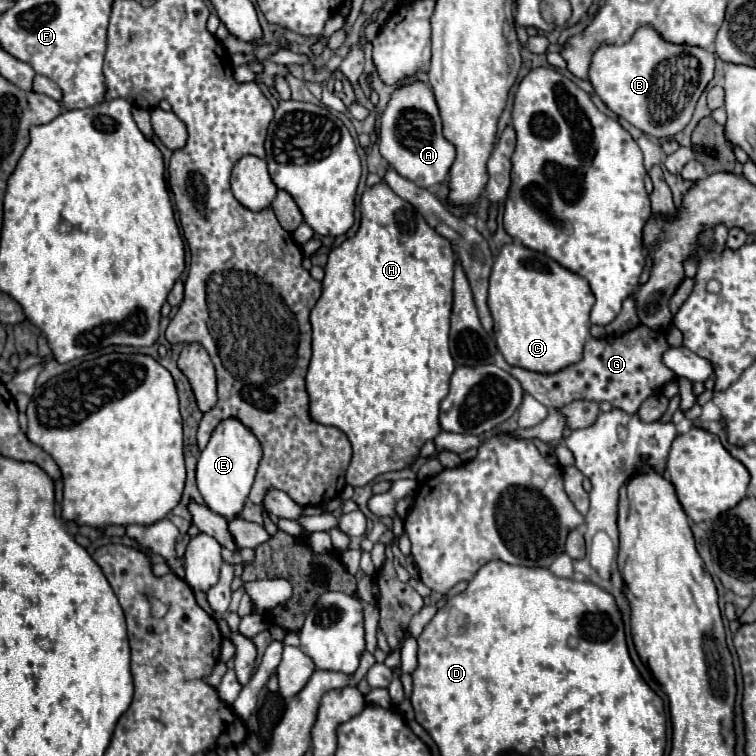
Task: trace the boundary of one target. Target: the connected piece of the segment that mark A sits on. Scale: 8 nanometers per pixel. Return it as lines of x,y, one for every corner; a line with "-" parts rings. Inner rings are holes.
420,81
402,85
392,95
386,111
380,117
378,145
382,157
396,173
410,179
418,187
426,187
426,189
446,181
456,155
454,145
446,141
442,135
442,121
438,115
434,95

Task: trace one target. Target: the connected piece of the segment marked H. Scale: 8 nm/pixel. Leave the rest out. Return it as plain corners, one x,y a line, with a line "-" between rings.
378,183
374,187
368,187
360,201
360,213
362,213
362,225
354,237
348,237
342,245
332,247
328,253
326,263
326,277
322,287
322,297
314,305
310,313
312,323
312,359
306,375
306,391
310,397
310,417
312,421
320,425
332,425
338,427
342,433
346,433
348,441
352,443
352,461
346,471
346,483
352,487
366,485
372,479
376,479
382,473
406,469
416,461
416,455
424,441
434,439
440,433
438,425
438,409
440,401
448,395
448,383
454,373
454,361
448,349
448,331
450,331
450,311
452,311
452,275
454,275
454,263
456,255
452,251
452,245
448,239
438,235
424,217
404,199
400,199
386,183

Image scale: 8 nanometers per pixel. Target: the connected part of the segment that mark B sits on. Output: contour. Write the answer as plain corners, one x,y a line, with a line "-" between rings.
650,27
638,29
626,45
602,45
594,53
590,65
590,83
596,95
606,103
606,107
618,117
626,119
630,125
638,127
644,135
656,139
672,139
690,123
694,105
702,95
702,91
706,89
712,75
714,75
714,55
710,51
690,45
672,45
664,41

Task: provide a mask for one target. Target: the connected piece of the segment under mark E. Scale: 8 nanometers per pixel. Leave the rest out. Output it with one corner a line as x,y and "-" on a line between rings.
226,419
222,421
212,437
208,447
202,451
198,465
196,465
196,483
198,491
214,513
222,517
236,517
244,509
244,501
248,499
248,493
252,489
258,463
262,459
262,449
254,433
244,427
238,419

